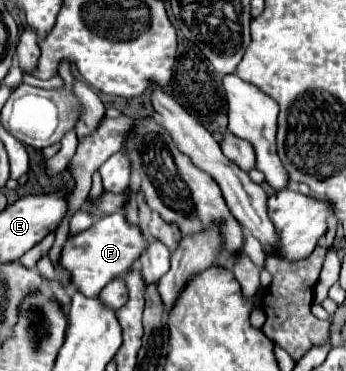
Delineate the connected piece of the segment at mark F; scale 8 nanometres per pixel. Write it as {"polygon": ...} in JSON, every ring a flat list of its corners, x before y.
{"polygon":[[116,211,112,215,106,215,98,219,90,229,82,233,74,233,66,239,58,265,70,273,70,283,86,297,98,297,100,289,120,277,122,273,130,271,140,253,144,251,144,237,136,225,130,225,122,211]]}

